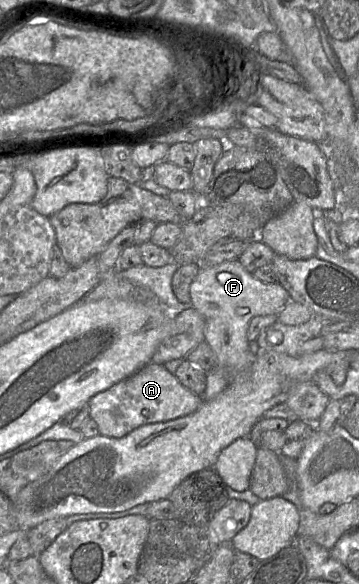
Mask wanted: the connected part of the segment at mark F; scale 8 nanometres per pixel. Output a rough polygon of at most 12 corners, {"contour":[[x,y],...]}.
{"contour":[[238,260],[200,267],[190,306],[229,382],[254,360],[250,321],[279,315],[280,283]]}

